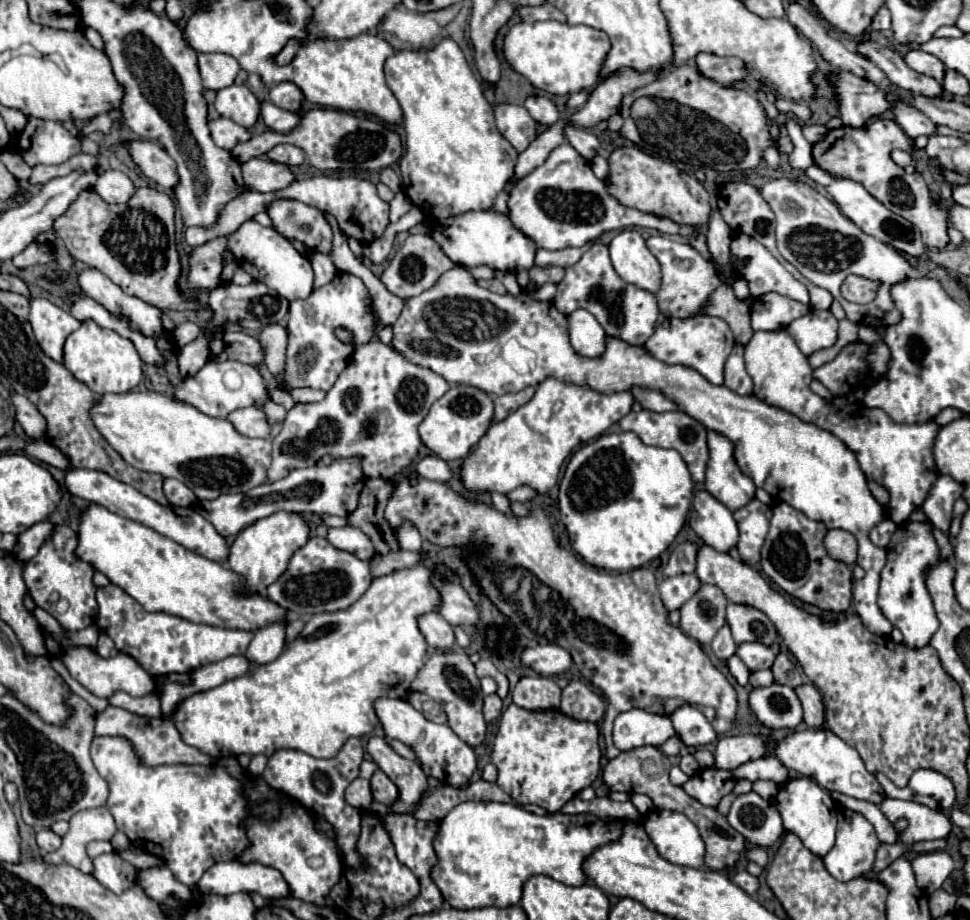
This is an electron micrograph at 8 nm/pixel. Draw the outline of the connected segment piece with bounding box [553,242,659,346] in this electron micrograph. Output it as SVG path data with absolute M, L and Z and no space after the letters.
M595 242L577 264L565 270L563 280L557 284L557 296L553 304L563 316L569 316L579 308L589 310L605 328L607 336L621 338L623 342L629 342L633 346L641 346L653 334L655 322L659 318L655 294L621 280L611 266L607 246L601 242Z

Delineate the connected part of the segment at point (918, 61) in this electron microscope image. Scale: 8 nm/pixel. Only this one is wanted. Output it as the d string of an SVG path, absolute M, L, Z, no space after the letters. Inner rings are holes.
M911 50L905 56L905 62L909 68L913 68L919 74L925 74L929 78L935 78L937 82L943 82L945 78L945 66L937 56L931 56L923 50Z

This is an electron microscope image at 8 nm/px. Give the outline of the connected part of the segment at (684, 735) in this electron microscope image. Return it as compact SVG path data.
M685 704L685 706L677 708L669 718L673 722L673 728L675 728L677 736L689 748L707 746L707 744L717 740L717 732L707 722L705 714L691 704Z

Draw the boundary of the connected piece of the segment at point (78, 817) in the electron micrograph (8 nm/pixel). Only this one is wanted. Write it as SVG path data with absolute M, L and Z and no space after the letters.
M99 806L93 810L81 810L73 814L71 826L63 836L61 848L45 854L43 860L49 864L71 864L77 870L89 874L93 870L93 864L85 852L87 842L111 840L115 830L117 826L113 822L113 816L105 806Z

